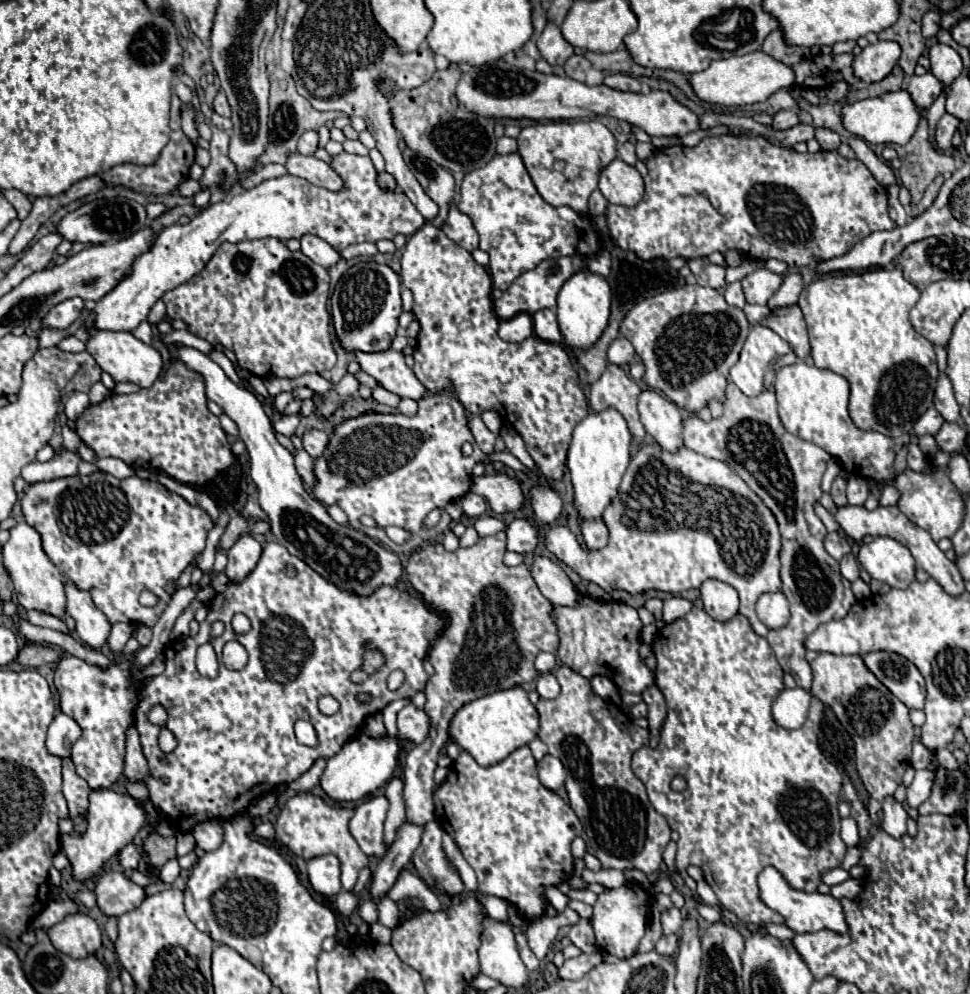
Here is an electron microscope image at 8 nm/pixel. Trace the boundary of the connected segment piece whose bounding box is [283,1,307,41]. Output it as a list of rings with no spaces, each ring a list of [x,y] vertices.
[[[297,1],[297,3],[293,3],[293,5],[289,7],[289,11],[287,11],[287,15],[285,15],[283,41],[285,41],[285,39],[293,39],[293,35],[297,33],[297,27],[299,27],[303,15],[305,15],[305,11],[307,11],[307,3],[303,3],[303,1]]]

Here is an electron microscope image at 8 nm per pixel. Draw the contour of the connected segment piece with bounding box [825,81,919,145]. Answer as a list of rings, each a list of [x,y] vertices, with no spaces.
[[[841,81],[830,84],[825,88],[825,93],[828,100],[841,103],[841,121],[849,133],[865,139],[867,143],[901,143],[903,145],[911,139],[919,123],[919,111],[905,89],[895,93],[883,93],[881,97],[875,97],[875,99],[855,101],[853,105],[844,99],[848,89],[849,85]]]

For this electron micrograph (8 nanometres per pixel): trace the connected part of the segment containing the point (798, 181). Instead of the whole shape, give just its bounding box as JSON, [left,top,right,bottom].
[607,135,897,267]

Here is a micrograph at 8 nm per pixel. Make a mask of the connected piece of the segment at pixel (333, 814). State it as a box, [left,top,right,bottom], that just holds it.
[275,795,369,891]

